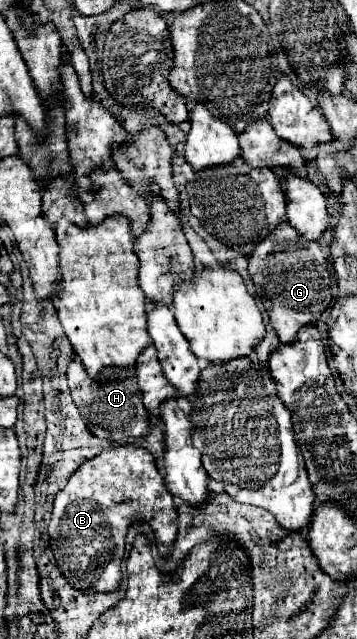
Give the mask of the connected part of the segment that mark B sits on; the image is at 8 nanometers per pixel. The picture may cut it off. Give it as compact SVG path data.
M119 445L119 447L103 449L99 455L83 461L69 477L67 485L55 495L53 515L49 523L49 537L59 569L77 589L115 591L121 581L119 565L123 559L127 527L133 521L143 521L143 519L151 523L157 535L159 551L165 557L177 535L177 509L173 503L173 495L163 485L163 477L157 471L153 455L145 447L135 447L135 445Z

